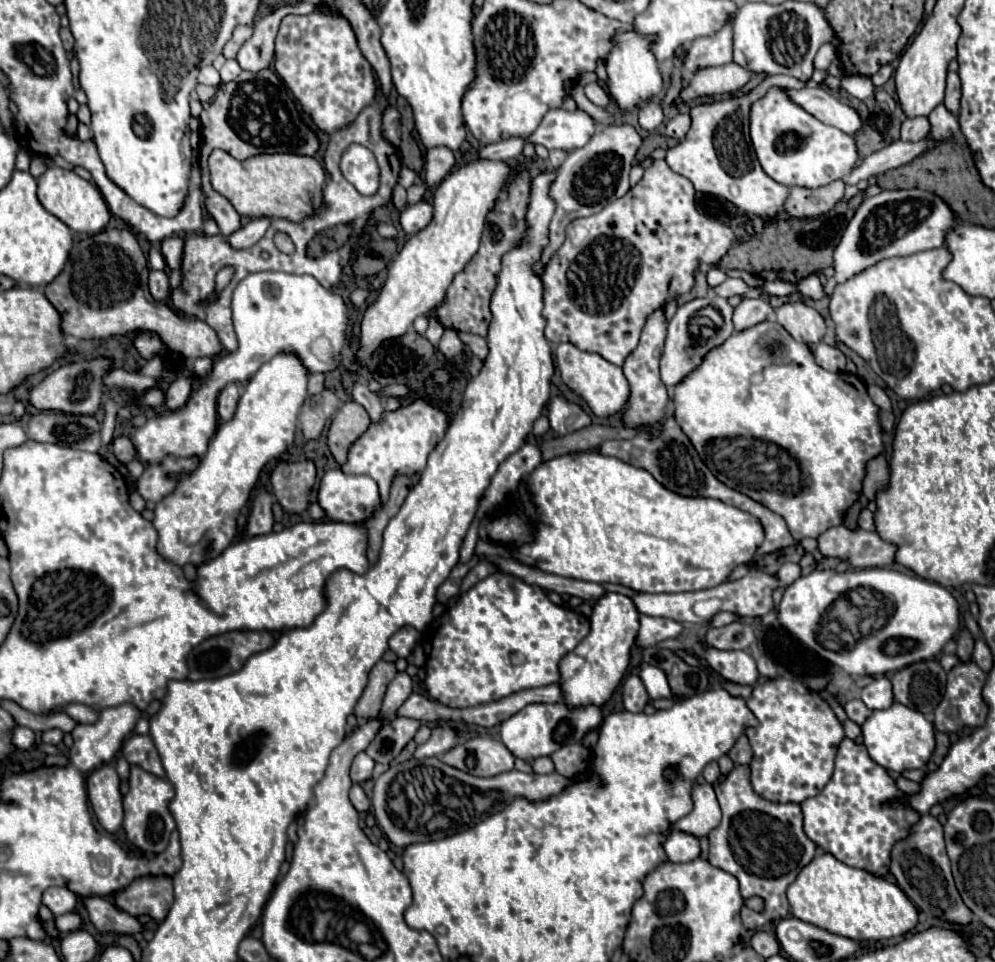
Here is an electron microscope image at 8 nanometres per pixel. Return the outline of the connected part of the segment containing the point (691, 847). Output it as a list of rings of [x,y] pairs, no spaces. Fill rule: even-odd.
[[[672,831],[664,843],[664,851],[668,861],[672,863],[686,863],[696,859],[702,853],[698,837],[684,831]]]

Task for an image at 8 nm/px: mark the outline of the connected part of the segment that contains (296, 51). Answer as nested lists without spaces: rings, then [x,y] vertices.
[[[286,15],[276,37],[276,73],[326,133],[352,123],[376,93],[374,71],[360,53],[356,35],[344,17]]]

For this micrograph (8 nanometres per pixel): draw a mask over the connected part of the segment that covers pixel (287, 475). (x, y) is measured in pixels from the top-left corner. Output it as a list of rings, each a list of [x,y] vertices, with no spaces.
[[[312,461],[278,463],[272,471],[272,489],[284,511],[302,515],[308,509],[308,497],[316,483],[316,467]]]

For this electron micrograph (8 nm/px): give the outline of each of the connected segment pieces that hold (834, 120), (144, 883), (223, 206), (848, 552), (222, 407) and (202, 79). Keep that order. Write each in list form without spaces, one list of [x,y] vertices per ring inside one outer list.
[[[804,87],[800,91],[790,89],[790,97],[822,123],[838,127],[848,135],[862,135],[864,123],[860,119],[860,113],[854,107],[836,99],[826,87],[816,87],[816,89]]]
[[[164,875],[138,877],[114,895],[114,903],[132,917],[148,915],[152,921],[160,923],[174,903],[172,879]]]
[[[206,199],[206,207],[226,237],[240,229],[240,215],[230,203],[222,203],[222,199]]]
[[[832,527],[818,537],[818,549],[826,557],[846,557],[852,569],[890,567],[896,563],[898,545],[884,541],[878,533]]]
[[[228,383],[220,395],[218,395],[218,415],[222,421],[230,421],[234,411],[236,411],[236,403],[240,399],[240,393],[238,393],[238,387],[234,383]]]
[[[212,65],[202,67],[202,69],[200,69],[200,75],[198,75],[198,83],[218,87],[218,85],[220,85],[220,75],[218,75],[218,71],[216,71]]]

